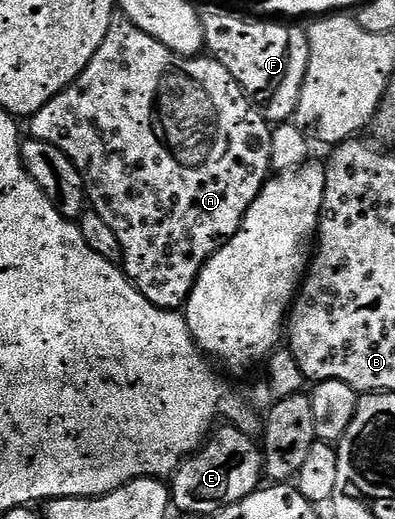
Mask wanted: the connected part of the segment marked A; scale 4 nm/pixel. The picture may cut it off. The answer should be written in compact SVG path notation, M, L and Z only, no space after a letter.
M124 16L114 17L103 44L99 44L99 52L91 56L87 68L83 68L80 76L67 88L63 88L59 96L47 100L47 104L43 104L43 108L39 108L39 112L35 112L28 119L27 126L28 137L55 144L55 148L59 148L59 152L63 152L63 156L67 156L71 164L79 168L88 205L99 216L103 216L103 220L107 220L111 232L115 232L115 237L119 239L125 275L144 298L164 310L180 311L184 307L203 264L224 242L235 236L235 232L239 232L245 213L251 208L271 174L271 123L258 112L243 88L239 88L235 76L231 76L231 72L227 72L227 68L223 68L223 64L219 64L212 56L184 58L183 55L176 54Z

